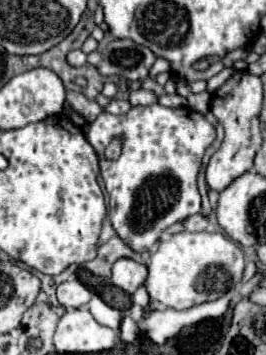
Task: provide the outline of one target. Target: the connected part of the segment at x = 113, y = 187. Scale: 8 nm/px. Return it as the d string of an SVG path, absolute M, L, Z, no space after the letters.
M159 103L149 107L133 107L125 115L109 115L103 111L93 123L87 125L85 137L93 147L109 145L111 139L121 141L121 157L117 161L103 161L101 175L105 179L105 189L109 193L111 225L117 231L117 235L125 241L125 245L129 245L135 253L149 251L167 227L201 211L197 175L207 147L215 141L215 129L201 113L189 107L171 109Z

